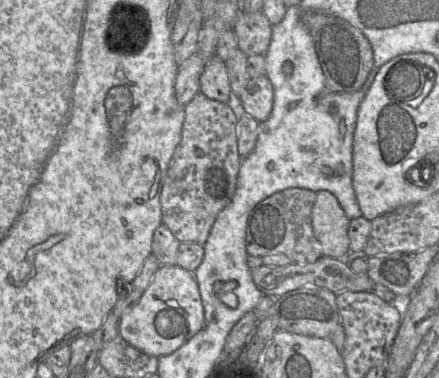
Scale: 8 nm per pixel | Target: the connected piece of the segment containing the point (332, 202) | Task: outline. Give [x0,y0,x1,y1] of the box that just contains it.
[312,192,350,259]

